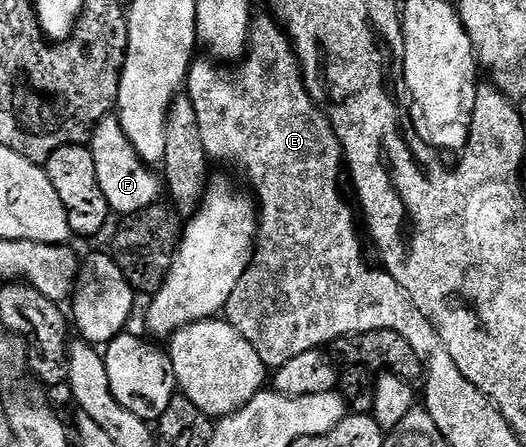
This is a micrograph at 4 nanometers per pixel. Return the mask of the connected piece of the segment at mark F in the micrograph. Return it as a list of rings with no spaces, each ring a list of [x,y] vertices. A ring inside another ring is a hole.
[[[115,115],[105,116],[96,129],[89,142],[89,148],[95,160],[96,177],[99,187],[112,212],[119,215],[133,214],[150,207],[160,200],[163,185],[160,178],[152,172],[134,151],[134,147],[123,133],[120,119]],[[161,193],[161,195],[160,195]]]

